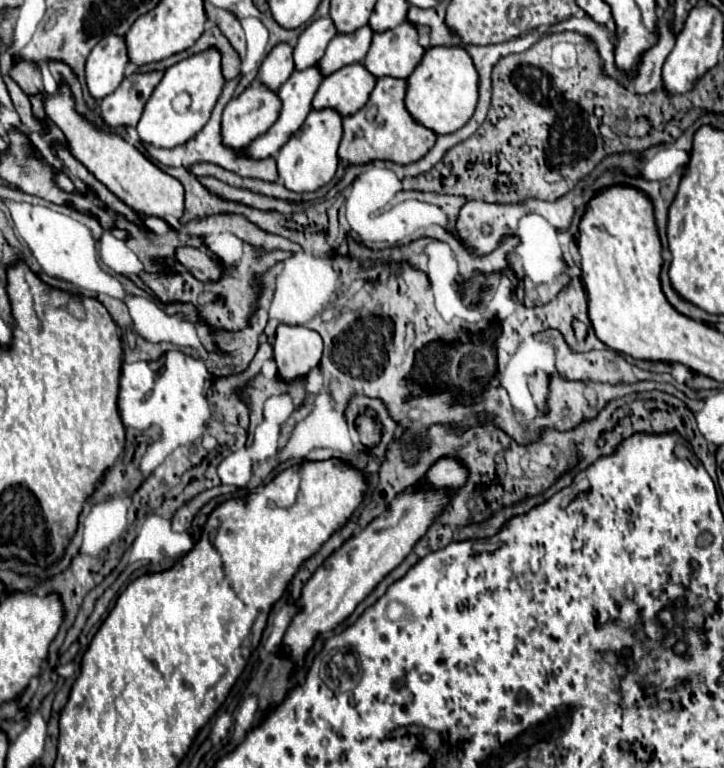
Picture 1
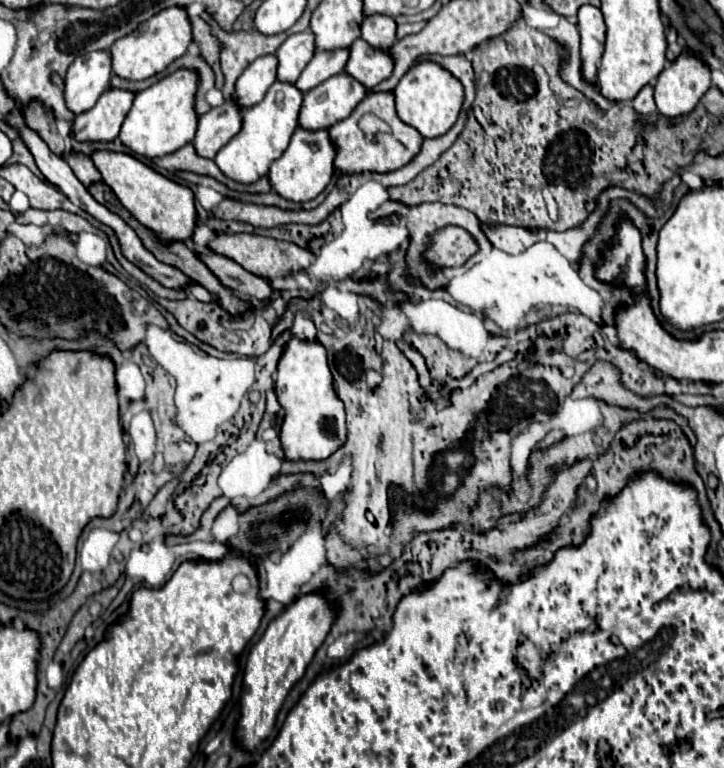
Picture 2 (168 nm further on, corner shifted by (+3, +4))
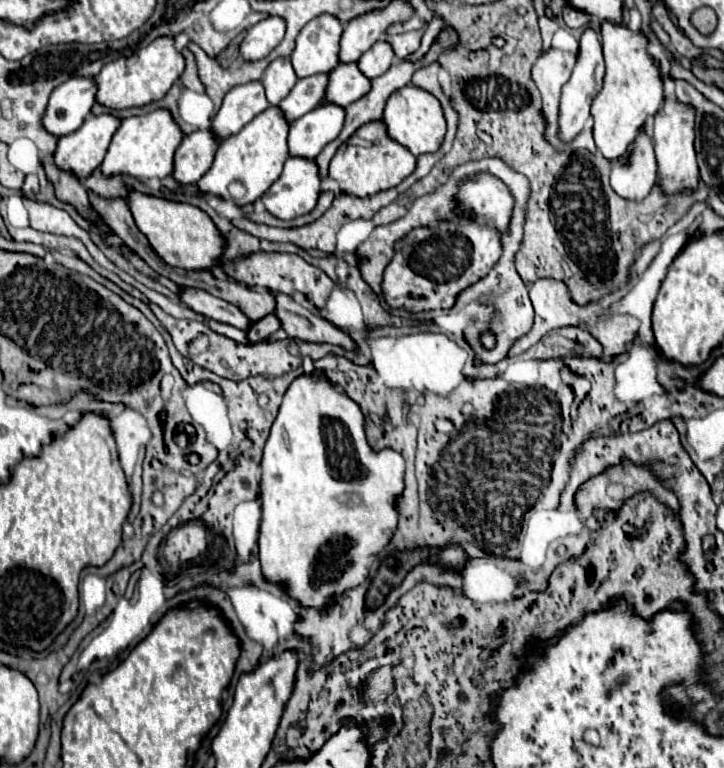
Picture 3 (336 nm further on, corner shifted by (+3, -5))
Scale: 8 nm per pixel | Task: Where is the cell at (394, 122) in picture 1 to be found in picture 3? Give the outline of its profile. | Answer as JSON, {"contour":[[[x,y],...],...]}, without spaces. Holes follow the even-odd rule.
{"contour":[[[384,121],[364,123],[364,125],[356,131],[356,135],[362,137],[362,139],[368,139],[370,145],[368,145],[368,147],[360,147],[360,145],[352,145],[352,143],[342,143],[342,145],[338,147],[336,155],[332,157],[330,167],[328,167],[328,175],[338,181],[340,189],[342,189],[344,193],[350,193],[350,195],[356,195],[356,197],[374,195],[374,193],[378,193],[378,191],[396,187],[402,179],[406,179],[406,177],[414,171],[414,167],[416,167],[416,157],[414,157],[404,145],[396,143],[396,141],[388,135]]]}

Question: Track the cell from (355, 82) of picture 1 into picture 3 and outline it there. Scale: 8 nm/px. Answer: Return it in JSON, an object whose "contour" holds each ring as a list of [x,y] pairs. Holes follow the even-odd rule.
{"contour":[[[322,103],[304,117],[290,123],[288,147],[294,157],[316,159],[316,155],[340,135],[346,111],[334,103]]]}

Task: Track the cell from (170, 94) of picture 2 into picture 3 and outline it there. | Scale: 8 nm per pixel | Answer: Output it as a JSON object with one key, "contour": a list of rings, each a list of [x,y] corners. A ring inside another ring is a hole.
{"contour":[[[156,109],[146,115],[134,115],[120,123],[118,131],[112,137],[108,153],[100,165],[102,175],[134,175],[140,181],[148,181],[152,177],[164,179],[174,171],[174,153],[184,139],[180,125],[174,121],[168,109]]]}

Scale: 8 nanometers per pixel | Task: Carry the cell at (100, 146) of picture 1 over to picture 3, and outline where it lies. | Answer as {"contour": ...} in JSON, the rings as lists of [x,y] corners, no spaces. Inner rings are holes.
{"contour":[[[128,189],[124,201],[130,207],[130,213],[136,221],[136,227],[146,235],[152,249],[172,267],[182,269],[210,269],[222,255],[222,237],[210,217],[190,203],[168,201],[164,197],[154,197]]]}

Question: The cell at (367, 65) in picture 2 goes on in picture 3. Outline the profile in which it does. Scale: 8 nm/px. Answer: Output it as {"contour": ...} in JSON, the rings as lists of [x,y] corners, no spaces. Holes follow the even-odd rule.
{"contour":[[[340,63],[330,73],[324,101],[348,107],[352,101],[364,97],[370,91],[370,79],[358,69],[356,63]]]}

